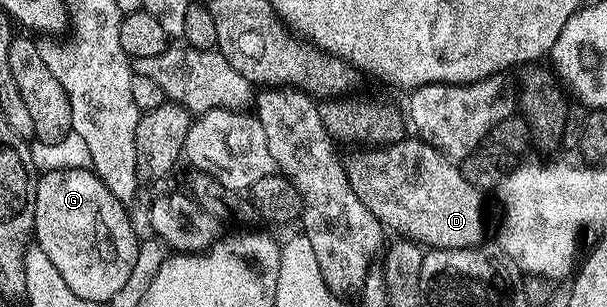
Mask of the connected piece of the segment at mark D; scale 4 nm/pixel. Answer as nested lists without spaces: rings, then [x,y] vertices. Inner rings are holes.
[[[405,136],[392,146],[369,149],[360,158],[360,166],[347,167],[348,179],[362,204],[375,216],[381,226],[392,230],[401,239],[419,244],[424,248],[445,250],[480,246],[484,238],[485,195],[474,184],[460,175],[460,167],[416,136]]]

